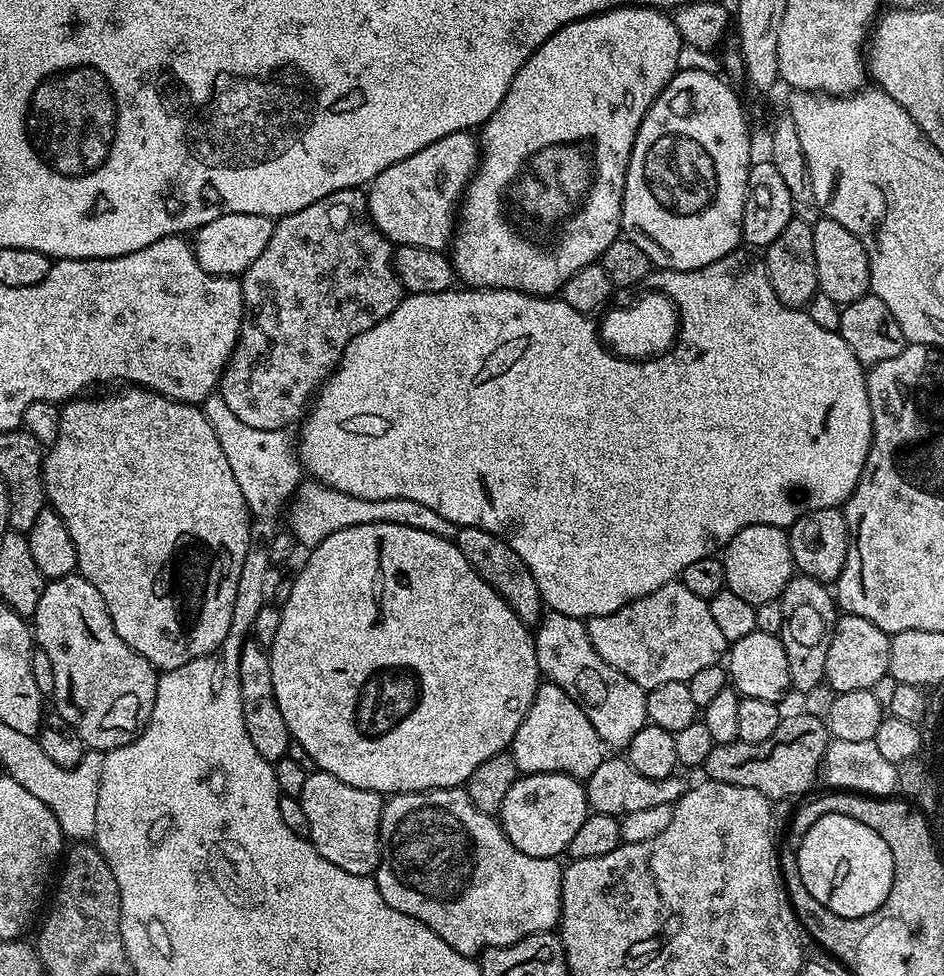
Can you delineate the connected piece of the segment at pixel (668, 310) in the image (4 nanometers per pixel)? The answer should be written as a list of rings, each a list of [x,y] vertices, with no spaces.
[[[645,291],[645,296],[633,298],[630,304],[618,306],[612,304],[607,309],[608,316],[601,315],[599,322],[604,327],[604,334],[614,342],[622,352],[634,354],[634,358],[660,356],[660,361],[667,359],[668,352],[676,352],[680,341],[685,337],[683,330],[683,313],[680,301],[668,292]]]

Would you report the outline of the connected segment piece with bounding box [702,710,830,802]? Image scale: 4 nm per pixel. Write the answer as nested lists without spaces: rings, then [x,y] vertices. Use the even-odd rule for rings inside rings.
[[[800,710],[797,716],[785,715],[778,730],[762,742],[735,740],[732,744],[716,744],[706,757],[702,772],[710,780],[758,790],[758,794],[767,796],[772,802],[788,800],[791,796],[803,797],[808,794],[803,792],[810,791],[816,780],[818,784],[829,743],[827,723]]]

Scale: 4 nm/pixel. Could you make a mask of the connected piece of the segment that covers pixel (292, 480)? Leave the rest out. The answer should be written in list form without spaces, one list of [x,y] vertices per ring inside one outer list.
[[[219,394],[205,398],[202,411],[210,426],[214,426],[214,434],[218,434],[218,442],[222,445],[222,454],[226,454],[230,470],[234,470],[234,479],[242,489],[242,498],[246,498],[253,537],[274,535],[276,523],[279,520],[281,523],[282,513],[302,479],[302,465],[294,451],[293,437],[291,440],[284,430],[254,430],[254,426],[246,426],[246,422],[240,421],[230,411],[230,406],[222,402]]]

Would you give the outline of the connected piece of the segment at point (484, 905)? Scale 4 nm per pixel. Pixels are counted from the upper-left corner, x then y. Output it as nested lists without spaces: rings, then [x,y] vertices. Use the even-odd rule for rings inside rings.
[[[431,788],[429,792],[397,792],[389,795],[384,801],[382,822],[380,823],[380,861],[374,873],[374,879],[382,898],[394,906],[402,914],[410,914],[418,922],[430,926],[442,942],[454,946],[462,955],[472,958],[486,948],[510,946],[530,934],[551,932],[560,923],[560,903],[562,902],[562,878],[564,868],[556,858],[530,858],[530,854],[522,854],[522,850],[514,850],[510,838],[500,828],[500,821],[493,813],[478,810],[474,802],[470,802],[467,791],[458,788]]]

